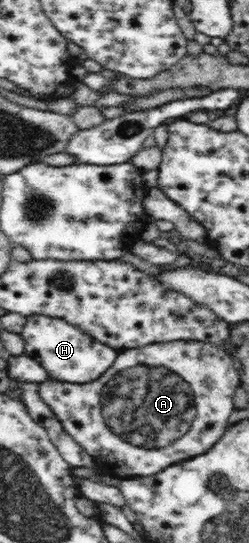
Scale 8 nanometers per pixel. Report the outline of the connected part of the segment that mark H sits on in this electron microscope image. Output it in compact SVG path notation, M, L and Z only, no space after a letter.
M28 316L20 336L26 345L24 354L36 359L48 371L48 378L69 383L82 384L100 378L120 353L85 334L77 326L51 316Z

